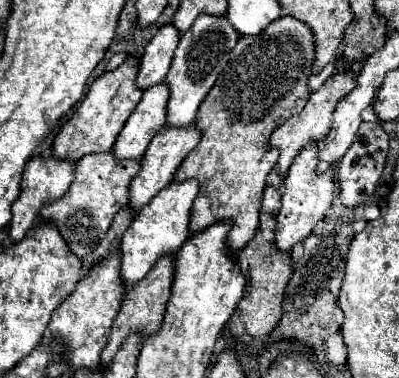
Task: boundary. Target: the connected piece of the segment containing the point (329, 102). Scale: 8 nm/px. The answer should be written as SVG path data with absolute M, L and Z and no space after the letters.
M348 70L348 72L336 72L334 76L330 76L324 86L314 92L310 98L308 98L308 104L304 106L304 110L300 114L296 114L294 118L290 118L288 122L284 122L282 126L278 126L274 130L274 134L270 136L270 146L272 148L278 148L280 152L280 158L278 158L278 164L276 164L276 170L278 174L284 178L290 164L294 162L294 158L300 154L300 150L312 142L322 142L330 130L330 118L332 118L332 112L336 108L336 104L354 90L354 74Z

